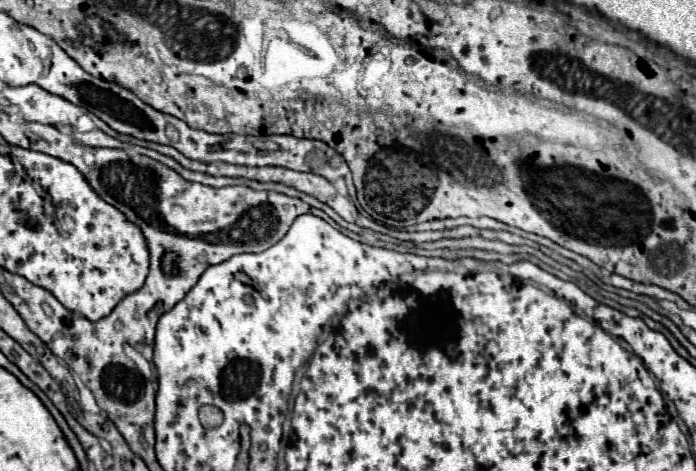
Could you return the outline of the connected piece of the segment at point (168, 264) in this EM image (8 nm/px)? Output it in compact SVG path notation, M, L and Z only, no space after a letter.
M172 251L164 253L162 259L160 259L160 263L162 263L162 271L166 275L172 275L172 277L180 275L180 265L178 265L178 255L176 253L172 253Z

